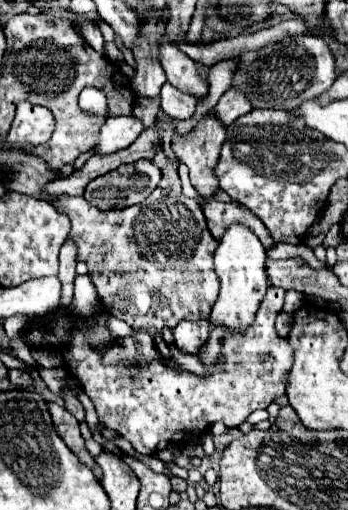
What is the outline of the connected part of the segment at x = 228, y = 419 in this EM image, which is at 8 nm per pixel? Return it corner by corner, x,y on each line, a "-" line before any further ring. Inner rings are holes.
269,286
247,332
211,328
207,344
199,352
199,360
207,368
205,376
167,366
147,332
117,338
105,344
103,352
85,344
85,334
79,332
71,346
65,348
63,362
93,400
99,422
127,438
139,454
155,454
161,440
177,444
199,442
211,424
223,422
229,428
237,428
253,410
267,408
275,396
285,394
293,350
275,330
275,316
283,308
283,296
283,288

